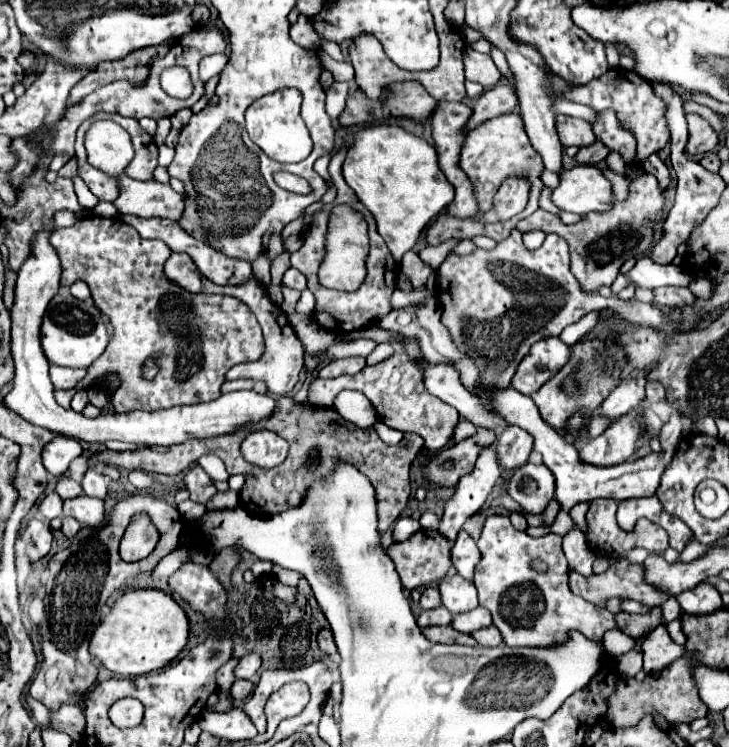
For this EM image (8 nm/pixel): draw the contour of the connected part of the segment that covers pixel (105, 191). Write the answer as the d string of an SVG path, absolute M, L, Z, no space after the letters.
M83 123L77 129L77 139L75 139L75 157L77 157L77 173L79 177L87 183L87 187L91 189L91 193L99 200L114 201L118 194L117 178L111 177L101 171L87 171L87 155L85 155L85 147L83 147L83 139L87 129L91 127L91 123Z

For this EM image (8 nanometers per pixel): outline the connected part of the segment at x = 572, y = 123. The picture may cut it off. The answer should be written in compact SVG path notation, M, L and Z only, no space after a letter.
M557 115L557 133L563 147L569 147L569 145L585 147L585 145L591 145L591 141L595 139L591 123L583 119L567 117L567 115Z

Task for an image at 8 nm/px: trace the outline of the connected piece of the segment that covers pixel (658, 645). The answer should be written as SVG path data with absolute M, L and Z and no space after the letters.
M659 625L655 631L647 633L645 639L641 639L641 651L645 653L643 657L643 669L645 673L653 673L653 671L661 671L667 665L671 665L675 659L687 657L685 647L677 645L667 629L663 625Z

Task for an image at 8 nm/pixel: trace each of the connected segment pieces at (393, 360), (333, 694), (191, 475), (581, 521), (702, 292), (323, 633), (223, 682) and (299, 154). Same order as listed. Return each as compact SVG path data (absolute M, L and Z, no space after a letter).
M399 349L389 359L375 365L367 365L363 371L355 375L339 375L335 379L317 379L309 387L309 403L331 407L335 395L343 389L361 391L373 403L379 419L385 425L403 433L417 433L419 437L423 437L425 447L431 453L439 453L441 449L447 449L447 445L451 443L453 429L459 421L457 409L453 409L451 405L445 405L439 397L433 397L431 393L427 393L421 379L421 371Z
M341 682L333 683L330 688L330 697L334 700L333 718L337 725L340 722L339 706L342 699L342 684Z
M193 465L183 481L191 493L191 501L195 503L207 503L217 493L211 477L199 465Z
M579 503L579 505L575 505L573 509L571 509L571 517L573 517L573 521L575 521L575 527L581 531L581 533L585 533L585 529L587 529L587 525L585 525L585 513L587 513L587 509L589 509L589 503Z
M693 279L693 281L689 283L689 289L691 289L691 293L693 293L695 297L705 297L705 299L709 299L707 295L711 293L711 283L709 283L707 279Z
M321 629L319 635L317 635L317 641L319 641L319 647L321 647L325 653L329 653L331 657L337 655L337 647L335 647L335 641L333 641L333 633L331 633L331 629Z
M233 657L227 665L223 665L221 669L219 669L219 673L217 673L217 683L219 683L219 691L229 691L229 687L233 685L233 681L235 681L235 675L233 675L233 669L235 669L235 665L237 665L237 657Z
M281 89L271 95L265 95L251 103L245 111L247 133L255 145L259 145L271 159L281 163L297 163L303 161L311 153L311 137L307 125L299 115L301 93L297 89Z

